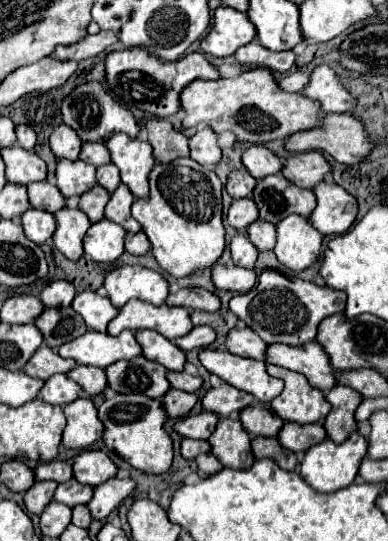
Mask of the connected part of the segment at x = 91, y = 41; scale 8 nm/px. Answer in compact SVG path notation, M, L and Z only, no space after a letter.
M101 30L99 34L95 36L85 36L79 44L71 44L67 48L57 48L51 56L59 56L59 60L85 60L85 58L91 58L91 56L97 56L101 54L107 46L115 44L119 38L115 32L105 32Z

